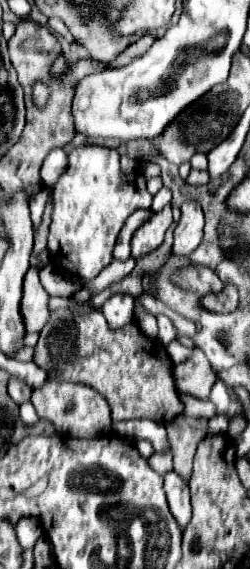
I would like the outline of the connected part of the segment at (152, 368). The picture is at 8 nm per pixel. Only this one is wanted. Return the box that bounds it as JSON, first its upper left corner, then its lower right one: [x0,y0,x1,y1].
[34,309,182,423]

